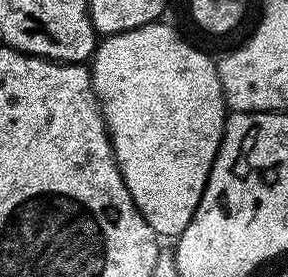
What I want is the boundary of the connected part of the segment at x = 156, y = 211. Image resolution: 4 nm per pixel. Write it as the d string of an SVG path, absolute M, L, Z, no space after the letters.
M157 20L149 25L137 27L133 31L115 33L112 37L103 37L98 42L89 68L95 94L99 97L99 106L107 124L107 133L111 137L113 155L119 164L121 179L125 179L125 187L129 187L129 195L133 199L137 211L145 219L145 223L149 223L149 227L153 227L153 231L160 238L166 239L166 237L171 237L170 239L178 239L185 231L185 227L189 227L189 219L193 219L193 211L197 211L197 203L201 203L201 195L207 186L207 180L215 162L215 156L223 142L223 128L227 122L229 110L226 101L223 100L219 67L213 60L213 57L211 61L209 54L202 53L197 46L190 45L177 30L170 29L169 26L163 24L162 20Z

